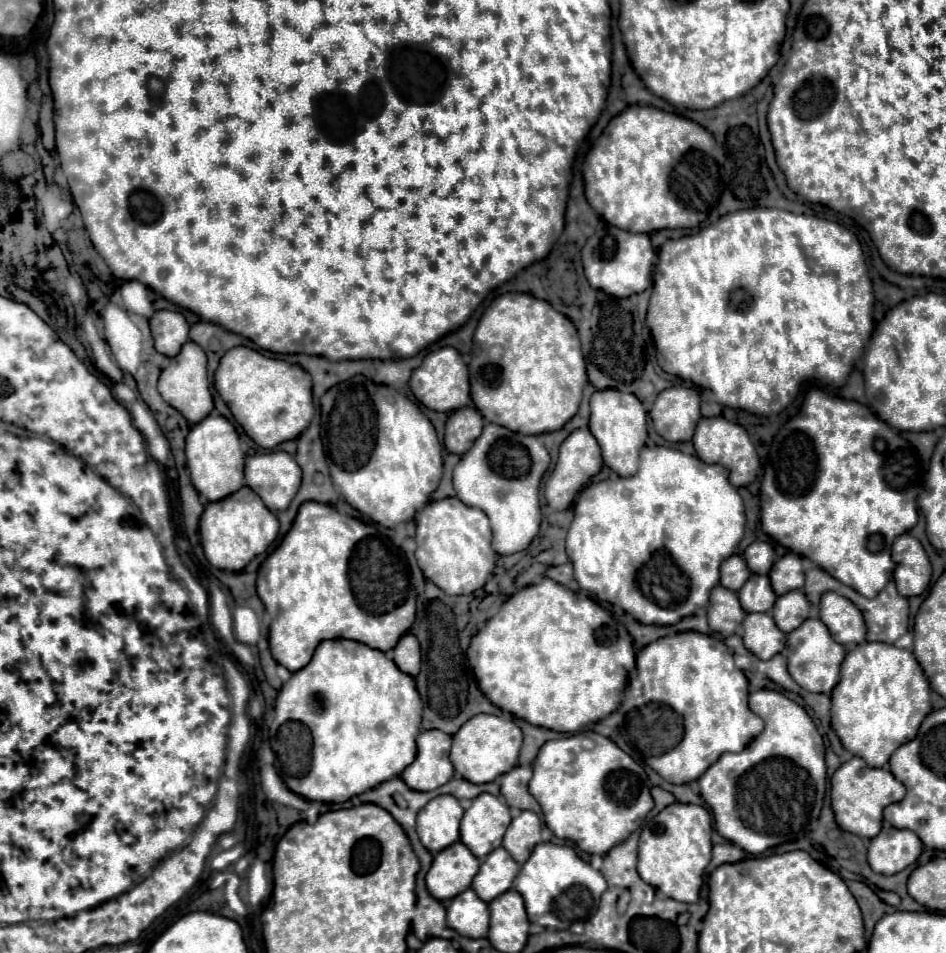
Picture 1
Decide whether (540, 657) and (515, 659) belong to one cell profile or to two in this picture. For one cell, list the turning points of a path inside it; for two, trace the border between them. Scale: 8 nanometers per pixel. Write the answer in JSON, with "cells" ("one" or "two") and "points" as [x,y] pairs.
{"cells":"one","points":[[526,662]]}

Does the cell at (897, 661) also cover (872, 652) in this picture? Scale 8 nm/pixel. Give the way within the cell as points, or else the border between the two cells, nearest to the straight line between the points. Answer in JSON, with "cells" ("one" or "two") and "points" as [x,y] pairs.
{"cells":"one","points":[[877,647]]}

